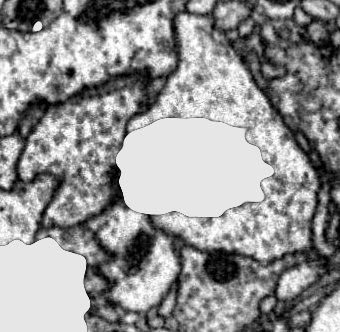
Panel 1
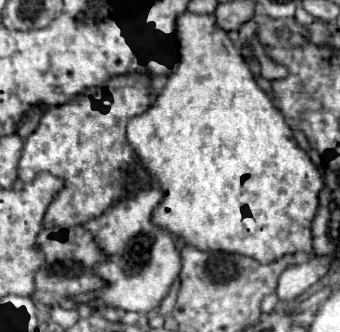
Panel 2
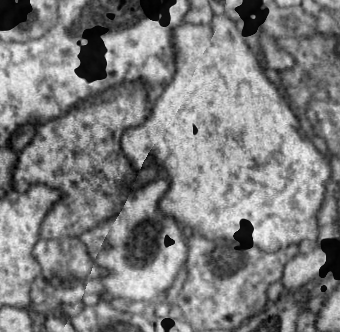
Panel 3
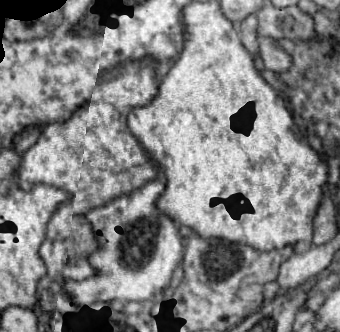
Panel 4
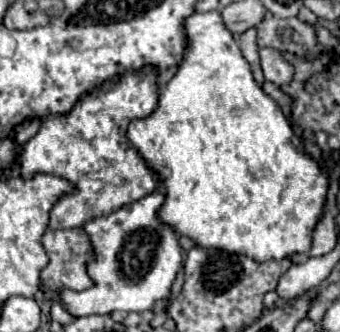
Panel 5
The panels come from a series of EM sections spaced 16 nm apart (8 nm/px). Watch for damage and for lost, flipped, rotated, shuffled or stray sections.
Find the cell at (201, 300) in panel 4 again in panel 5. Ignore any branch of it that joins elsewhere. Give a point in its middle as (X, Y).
(223, 291)

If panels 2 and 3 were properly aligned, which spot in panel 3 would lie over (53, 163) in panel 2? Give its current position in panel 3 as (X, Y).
(48, 174)

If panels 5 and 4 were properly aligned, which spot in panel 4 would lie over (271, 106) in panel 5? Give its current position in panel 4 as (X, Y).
(272, 95)

